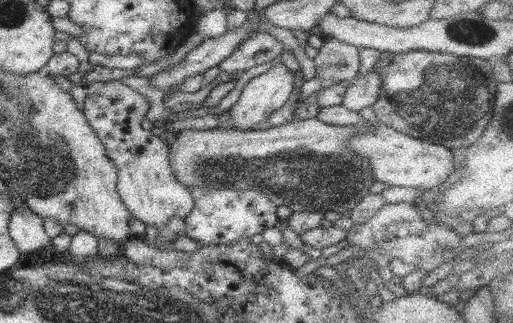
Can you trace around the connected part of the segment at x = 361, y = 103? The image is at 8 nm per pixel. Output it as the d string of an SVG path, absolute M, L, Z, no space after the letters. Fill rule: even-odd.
M372 69L367 75L353 80L353 84L347 88L342 105L355 112L361 112L363 108L372 107L379 99L379 89L379 72Z

